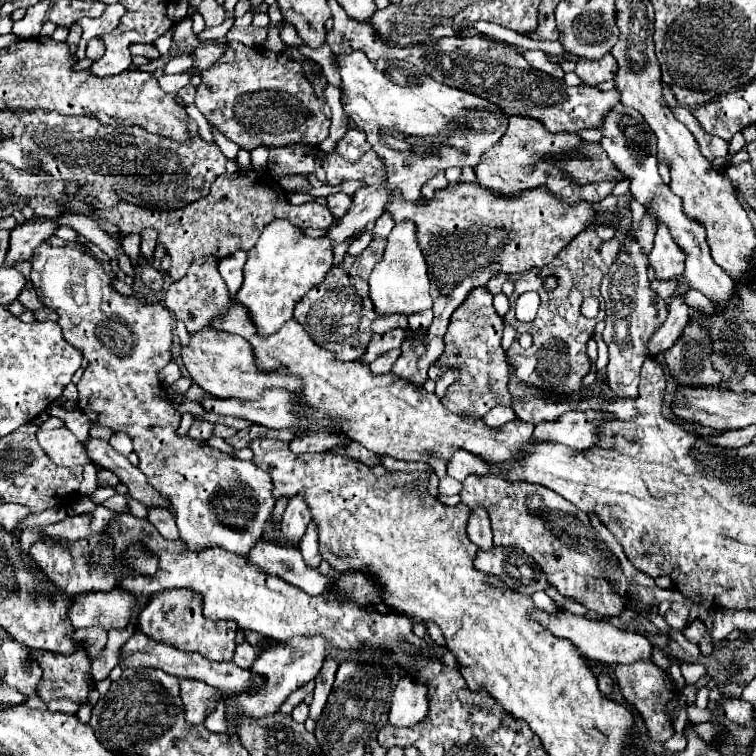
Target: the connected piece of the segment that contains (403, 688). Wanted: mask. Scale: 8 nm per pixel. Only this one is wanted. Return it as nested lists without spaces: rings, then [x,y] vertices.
[[[404,676],[396,684],[390,706],[390,724],[414,726],[426,718],[428,712],[428,686],[414,676]]]

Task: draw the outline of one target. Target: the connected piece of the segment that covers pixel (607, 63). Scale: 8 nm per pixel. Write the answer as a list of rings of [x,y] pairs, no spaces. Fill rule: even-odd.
[[[612,54],[602,56],[600,60],[580,60],[576,64],[576,74],[584,80],[586,86],[596,86],[600,82],[612,80],[616,76],[616,60]]]

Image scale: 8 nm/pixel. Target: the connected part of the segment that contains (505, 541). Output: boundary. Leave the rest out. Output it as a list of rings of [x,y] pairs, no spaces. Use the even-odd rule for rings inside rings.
[[[468,476],[462,482],[460,498],[468,508],[486,508],[494,532],[494,546],[516,546],[522,548],[526,554],[530,554],[536,564],[542,566],[542,572],[546,572],[546,580],[550,586],[554,586],[562,596],[572,598],[580,604],[584,604],[588,610],[596,612],[600,618],[616,618],[626,610],[626,592],[628,592],[628,580],[622,574],[618,558],[608,550],[606,542],[594,532],[590,518],[586,512],[574,508],[574,504],[562,500],[556,492],[550,488],[528,484],[528,482],[508,482],[500,476]]]

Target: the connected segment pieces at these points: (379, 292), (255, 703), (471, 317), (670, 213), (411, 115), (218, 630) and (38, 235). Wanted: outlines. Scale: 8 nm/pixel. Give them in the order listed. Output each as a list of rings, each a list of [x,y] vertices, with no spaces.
[[[402,220],[392,228],[388,236],[388,244],[382,254],[382,262],[374,266],[368,284],[370,284],[370,298],[374,302],[376,314],[380,316],[390,316],[390,314],[410,316],[414,312],[432,308],[426,260],[418,246],[416,224],[412,220]]]
[[[294,636],[294,640],[286,640],[286,644],[276,644],[270,650],[264,650],[254,666],[252,672],[266,676],[266,690],[254,694],[254,696],[236,696],[236,698],[226,698],[226,706],[228,706],[228,736],[236,734],[236,724],[232,722],[232,714],[234,708],[232,704],[238,706],[240,712],[244,712],[250,718],[262,718],[268,714],[274,714],[280,710],[280,704],[288,698],[290,692],[294,692],[296,688],[304,686],[306,682],[314,680],[316,674],[322,668],[326,656],[326,640],[322,640],[322,636]]]
[[[476,288],[474,292],[470,292],[466,304],[458,306],[456,312],[452,314],[450,326],[444,336],[446,348],[438,362],[442,368],[458,366],[460,380],[446,390],[442,404],[448,412],[454,412],[458,416],[468,414],[468,416],[482,418],[494,406],[510,406],[510,392],[508,392],[510,364],[500,346],[504,320],[496,314],[492,306],[492,298],[494,296],[486,288]]]
[[[618,104],[618,108],[612,108],[606,114],[606,124],[602,124],[600,132],[602,132],[600,146],[606,150],[608,158],[624,174],[628,174],[632,178],[630,190],[632,190],[634,198],[640,204],[648,206],[656,214],[658,222],[664,222],[670,228],[676,244],[686,252],[686,272],[684,272],[684,278],[688,280],[690,288],[700,290],[714,304],[728,306],[732,302],[732,298],[736,298],[734,282],[712,260],[710,248],[706,244],[704,228],[696,220],[690,220],[684,214],[682,200],[678,200],[678,196],[672,194],[670,186],[662,182],[660,174],[658,174],[658,164],[656,164],[656,140],[654,140],[654,132],[650,132],[650,126],[646,124],[646,120],[642,120],[642,114],[638,110],[634,110],[634,108],[626,108],[624,104]]]
[[[352,52],[352,54],[334,56],[334,64],[338,66],[340,80],[342,80],[340,102],[344,104],[346,116],[352,118],[354,124],[358,126],[358,130],[362,130],[366,134],[376,156],[382,158],[384,164],[388,166],[388,174],[386,174],[384,182],[358,188],[354,192],[354,202],[352,202],[350,210],[346,212],[346,216],[342,216],[338,226],[332,226],[326,232],[328,236],[334,238],[334,244],[340,244],[348,236],[352,236],[354,230],[362,230],[370,222],[376,222],[384,214],[384,208],[390,202],[390,196],[394,194],[394,190],[398,190],[402,194],[402,198],[406,198],[406,200],[416,200],[418,190],[422,188],[422,184],[428,178],[432,178],[432,174],[446,170],[450,166],[458,166],[458,168],[476,166],[480,162],[482,152],[492,148],[506,132],[508,116],[502,114],[492,102],[488,102],[480,96],[462,92],[458,88],[440,84],[440,82],[432,80],[430,76],[414,70],[414,64],[410,64],[406,60],[404,62],[402,60],[370,62],[364,52]]]
[[[166,590],[160,596],[154,596],[148,606],[140,612],[138,630],[152,640],[166,642],[184,652],[198,652],[214,662],[230,662],[236,642],[236,626],[232,622],[212,622],[202,616],[202,598],[186,590]]]
[[[44,220],[40,224],[36,222],[26,222],[16,226],[10,232],[10,248],[6,252],[6,268],[12,268],[16,262],[24,262],[32,256],[34,248],[44,242],[46,238],[50,238],[54,234],[54,230],[58,228],[58,224],[54,224],[52,220]]]

